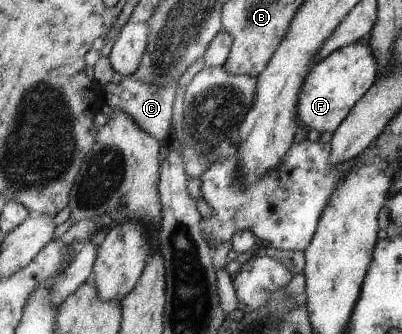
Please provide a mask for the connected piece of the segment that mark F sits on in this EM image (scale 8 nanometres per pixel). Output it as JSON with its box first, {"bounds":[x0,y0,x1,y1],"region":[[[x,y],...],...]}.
{"bounds":[299,43,380,135],"region":[[[351,43],[330,53],[310,69],[303,89],[300,89],[299,125],[307,131],[317,131],[320,135],[326,131],[335,132],[380,74],[378,61],[366,43]]]}

